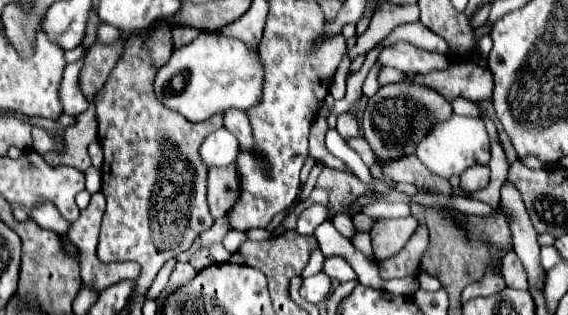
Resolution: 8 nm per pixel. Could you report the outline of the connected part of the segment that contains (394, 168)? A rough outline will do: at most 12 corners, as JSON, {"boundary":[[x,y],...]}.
{"boundary":[[416,154],[376,164],[396,182],[450,194],[450,182],[428,172]]}

